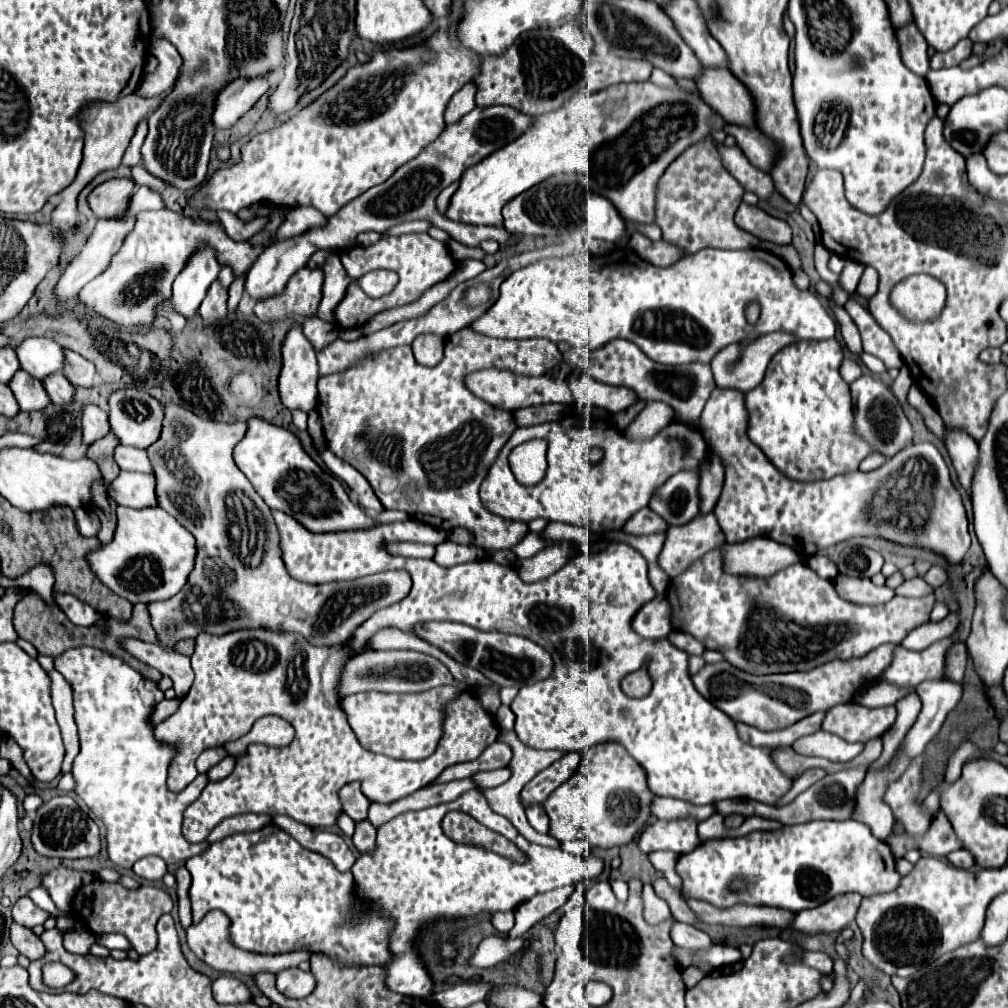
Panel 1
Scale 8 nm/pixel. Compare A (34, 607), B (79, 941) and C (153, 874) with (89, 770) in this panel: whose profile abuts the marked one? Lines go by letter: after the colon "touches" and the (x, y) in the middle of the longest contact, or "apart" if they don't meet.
A: touches (112, 656)
B: apart
C: touches (147, 856)

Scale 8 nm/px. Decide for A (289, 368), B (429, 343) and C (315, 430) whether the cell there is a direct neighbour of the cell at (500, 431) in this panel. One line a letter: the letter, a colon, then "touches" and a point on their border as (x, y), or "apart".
A: touches (317, 392)
B: touches (425, 364)
C: touches (322, 427)

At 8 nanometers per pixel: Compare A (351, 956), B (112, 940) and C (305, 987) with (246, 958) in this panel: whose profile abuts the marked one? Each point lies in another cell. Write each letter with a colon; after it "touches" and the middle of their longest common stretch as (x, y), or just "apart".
A: touches (242, 949)
B: apart
C: touches (287, 968)

